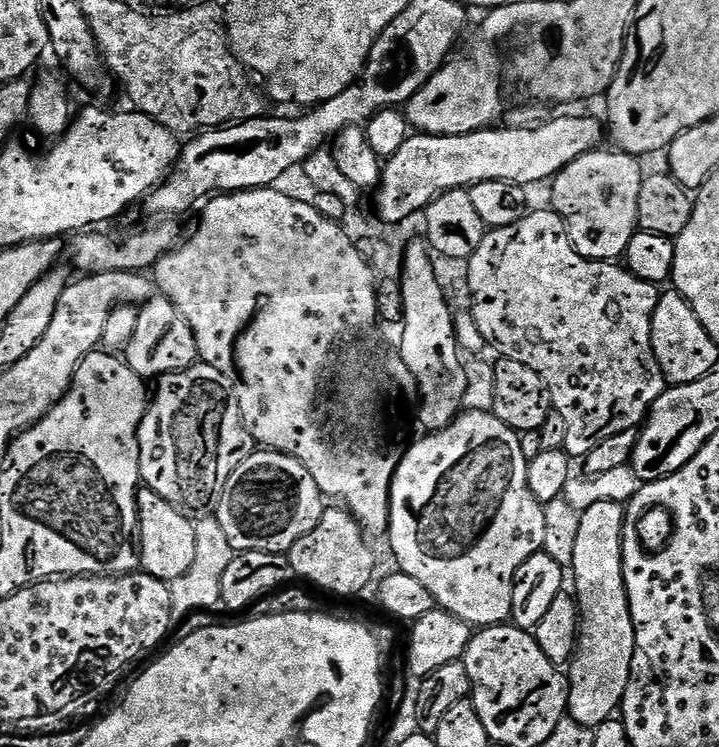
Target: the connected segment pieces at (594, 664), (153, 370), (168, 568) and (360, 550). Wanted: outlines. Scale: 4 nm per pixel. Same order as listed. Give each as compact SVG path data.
M598 501L584 512L579 513L578 538L575 539L574 558L570 567L570 576L576 579L574 595L579 604L579 640L576 643L575 655L567 669L568 677L568 710L567 715L595 729L602 722L617 715L621 702L630 682L630 670L634 658L634 622L630 614L630 602L626 594L624 581L624 537L625 505L618 501Z
M156 294L145 304L139 305L139 309L138 326L134 326L134 338L130 338L126 349L126 359L134 374L145 378L159 378L171 372L181 372L197 363L194 330L190 330L190 322L182 318L174 302Z
M145 487L136 494L136 509L140 515L140 563L143 571L165 582L182 578L194 563L195 523L181 509L162 498L162 494Z
M328 506L325 507L318 526L314 526L310 534L294 542L286 555L292 563L293 573L309 580L304 582L313 589L321 588L322 591L333 592L336 596L356 596L371 582L372 575L376 572L376 556L368 543L369 537L347 508Z

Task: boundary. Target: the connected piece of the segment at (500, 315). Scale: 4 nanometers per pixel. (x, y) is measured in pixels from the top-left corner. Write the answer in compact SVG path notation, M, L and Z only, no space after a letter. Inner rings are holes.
M532 210L516 224L485 231L478 250L474 250L474 254L466 261L468 292L472 295L470 311L478 330L482 330L485 345L492 346L492 343L496 343L499 355L503 359L522 362L522 366L530 366L530 370L534 370L534 374L538 374L542 382L546 382L554 411L562 414L562 419L566 421L566 442L563 449L569 457L583 458L590 454L590 450L594 450L594 446L598 446L598 442L606 442L606 438L614 438L614 434L622 434L622 430L639 429L647 420L648 412L654 406L655 400L666 389L666 381L658 366L658 358L652 345L652 315L662 292L661 289L656 289L659 287L653 281L638 278L619 263L587 260L585 256L578 254L578 250L572 245L564 219L554 210L547 211Z

